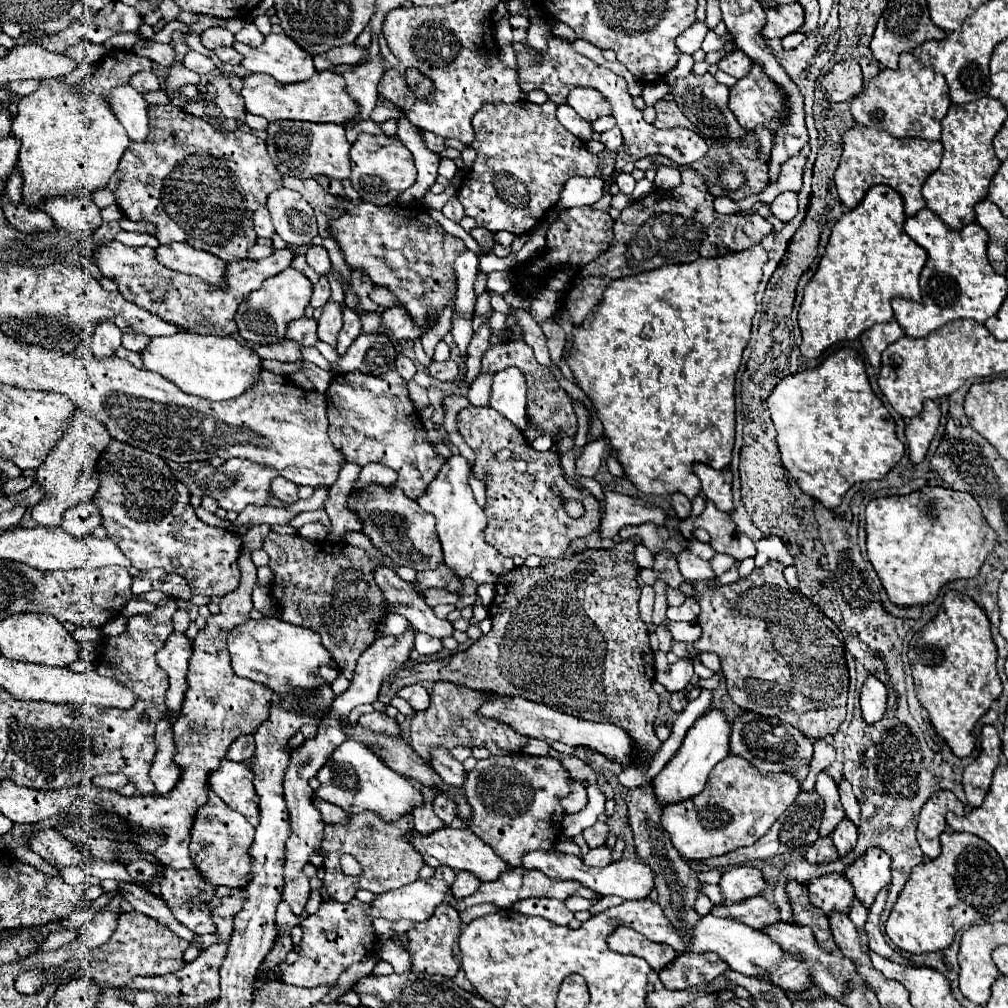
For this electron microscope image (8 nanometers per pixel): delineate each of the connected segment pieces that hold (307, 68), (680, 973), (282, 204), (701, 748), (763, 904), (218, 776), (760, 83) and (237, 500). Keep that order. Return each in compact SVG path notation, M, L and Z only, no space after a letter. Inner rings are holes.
M268 34L258 48L240 42L234 48L244 56L242 66L250 74L268 74L282 84L304 82L314 74L312 56L286 34Z
M680 954L670 966L658 972L666 990L686 990L704 982L712 982L728 970L718 954Z
M280 188L268 196L268 210L276 234L288 246L310 246L318 234L314 210L294 190Z
M710 710L708 714L700 716L694 726L688 730L680 750L672 756L672 760L664 766L664 770L652 778L652 788L662 806L674 804L674 802L684 802L694 798L706 788L708 774L710 770L728 756L730 752L730 722L724 712L720 710Z
M762 896L748 898L748 900L738 902L738 904L728 902L728 904L716 906L712 910L712 914L718 916L718 918L736 918L736 920L742 920L746 926L756 928L756 930L762 930L762 928L766 928L770 924L776 924L780 920L778 908L772 906Z
M222 760L220 770L210 774L210 790L230 808L244 816L258 816L258 794L254 792L252 772L246 764Z
M754 64L748 76L736 82L736 86L730 90L730 110L738 118L738 124L742 124L748 130L754 130L756 126L766 126L770 132L776 132L778 126L786 120L788 116L788 104L784 92L778 88L774 80L770 80L762 66Z
M240 458L226 460L226 462L224 462L222 466L218 466L218 468L202 466L202 468L198 468L198 470L192 474L194 482L202 488L204 496L214 498L220 508L224 508L224 510L234 510L234 512L242 512L248 504L256 504L256 506L264 506L264 504L270 504L270 506L286 506L284 502L272 498L272 494L270 494L270 490L268 490L274 476L278 476L274 470L264 468L264 466L258 466L258 464L254 464L254 462L248 462L248 460L240 460Z

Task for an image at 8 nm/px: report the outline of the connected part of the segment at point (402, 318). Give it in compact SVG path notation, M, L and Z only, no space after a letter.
M402 306L384 310L382 320L384 320L384 326L388 326L392 330L392 338L396 338L396 340L416 340L422 334L426 334L424 330L418 330L418 326L414 326L414 322L410 322L410 314L406 314L406 310L402 310Z

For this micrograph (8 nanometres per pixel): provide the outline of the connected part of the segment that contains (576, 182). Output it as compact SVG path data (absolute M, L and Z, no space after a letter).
M578 176L570 178L560 194L558 208L574 208L574 206L590 206L598 202L604 194L604 180L600 176Z

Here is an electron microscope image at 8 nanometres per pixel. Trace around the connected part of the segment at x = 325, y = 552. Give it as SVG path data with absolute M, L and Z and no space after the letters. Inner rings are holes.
M270 532L264 540L262 550L270 556L270 568L276 578L272 584L272 596L280 606L282 620L298 626L308 626L322 636L322 646L334 656L334 660L342 666L342 674L350 680L356 668L358 656L374 642L374 622L378 622L378 614L382 614L382 606L386 602L382 590L374 582L374 570L384 566L380 558L370 556L366 550L344 544L344 542L310 542L300 534L274 534Z

